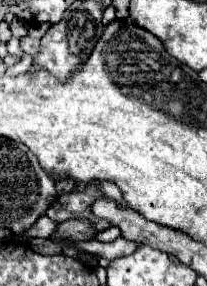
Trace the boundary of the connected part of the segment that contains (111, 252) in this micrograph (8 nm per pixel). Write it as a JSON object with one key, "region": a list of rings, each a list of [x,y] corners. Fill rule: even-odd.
{"region":[[[116,239],[112,243],[100,243],[100,241],[80,241],[78,243],[80,249],[84,251],[92,251],[94,255],[98,257],[104,257],[108,261],[114,261],[118,257],[124,257],[124,255],[130,255],[132,251],[136,251],[136,243],[132,241],[126,241],[126,239]]]}

